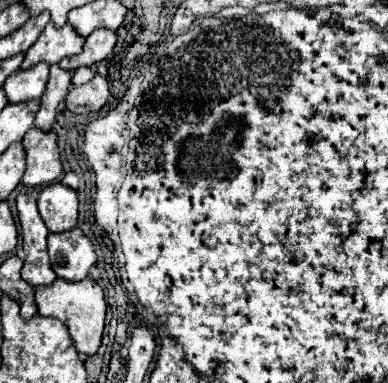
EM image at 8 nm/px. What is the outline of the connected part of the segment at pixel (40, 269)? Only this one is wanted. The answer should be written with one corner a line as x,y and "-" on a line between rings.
20,193
16,205
18,205
20,227
22,227
22,249
26,253
22,279
32,287
50,285
56,279
56,273
50,267
50,259
46,251
46,239
50,231
38,213
34,195

